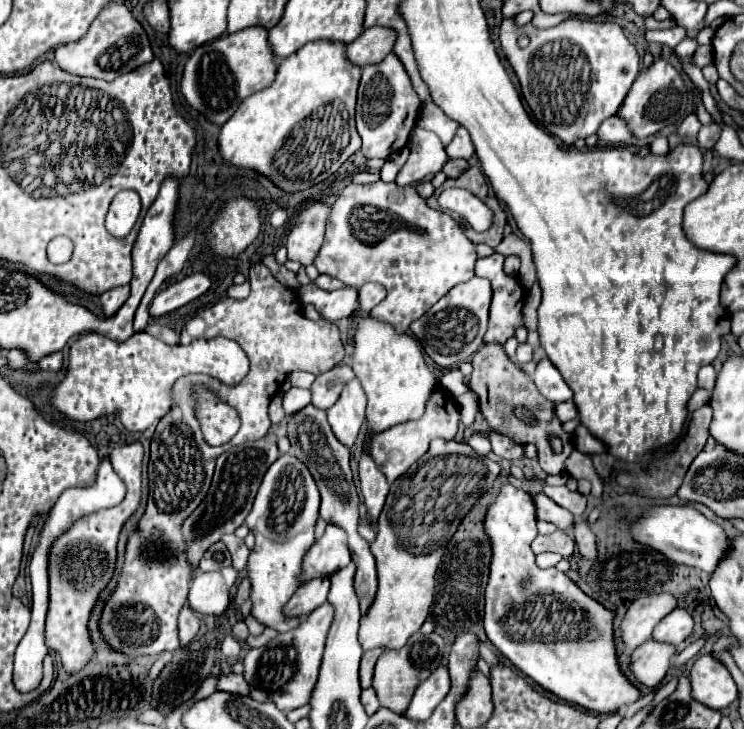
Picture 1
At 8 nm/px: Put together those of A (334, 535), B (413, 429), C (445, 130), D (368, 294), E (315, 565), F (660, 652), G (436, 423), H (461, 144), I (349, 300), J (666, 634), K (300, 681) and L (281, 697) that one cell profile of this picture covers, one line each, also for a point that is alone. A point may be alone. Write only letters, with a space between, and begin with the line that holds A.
A E
B G
C
D
F
H
I
J
K L

